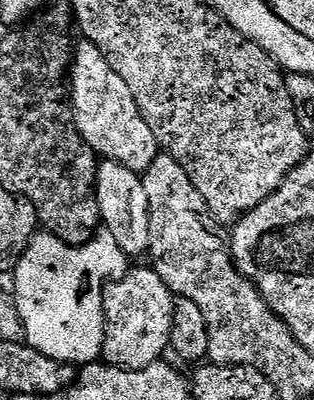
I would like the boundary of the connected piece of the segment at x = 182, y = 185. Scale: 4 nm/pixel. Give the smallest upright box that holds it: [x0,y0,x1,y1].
[143,154,289,373]

